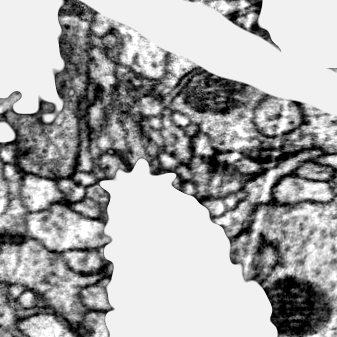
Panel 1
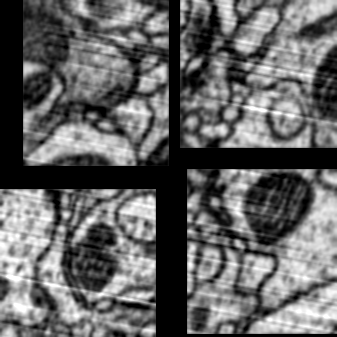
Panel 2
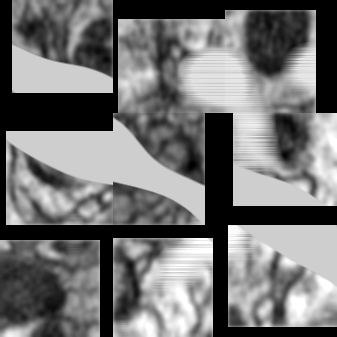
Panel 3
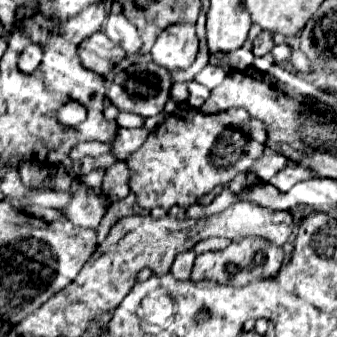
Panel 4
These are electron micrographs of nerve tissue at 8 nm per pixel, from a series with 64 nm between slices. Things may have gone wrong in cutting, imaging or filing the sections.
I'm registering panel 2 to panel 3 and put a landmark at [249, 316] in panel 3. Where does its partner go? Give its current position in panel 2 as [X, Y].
[213, 326]

